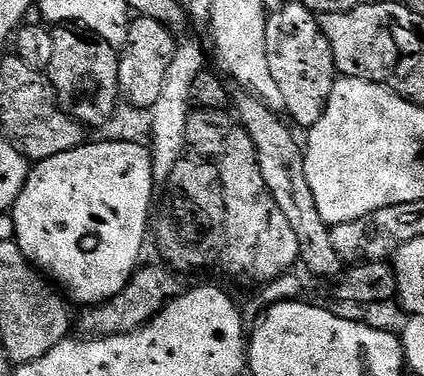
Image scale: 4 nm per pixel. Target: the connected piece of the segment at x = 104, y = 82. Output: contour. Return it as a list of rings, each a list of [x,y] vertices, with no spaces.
[[[68,23],[54,30],[53,63],[46,74],[51,78],[59,108],[84,127],[101,126],[120,104],[119,53],[116,46],[105,43],[88,29]]]

